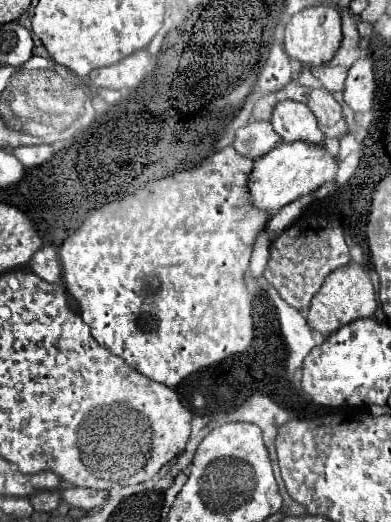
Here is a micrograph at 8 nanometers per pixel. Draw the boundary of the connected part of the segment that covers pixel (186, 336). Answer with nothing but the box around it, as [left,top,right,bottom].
[58,146,270,388]

